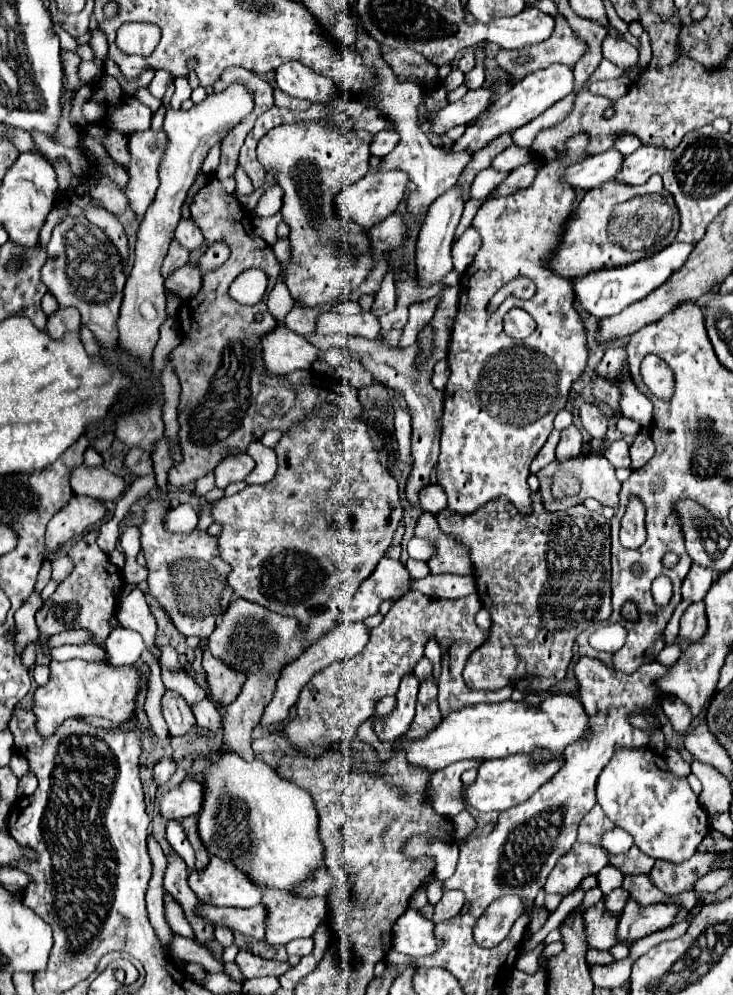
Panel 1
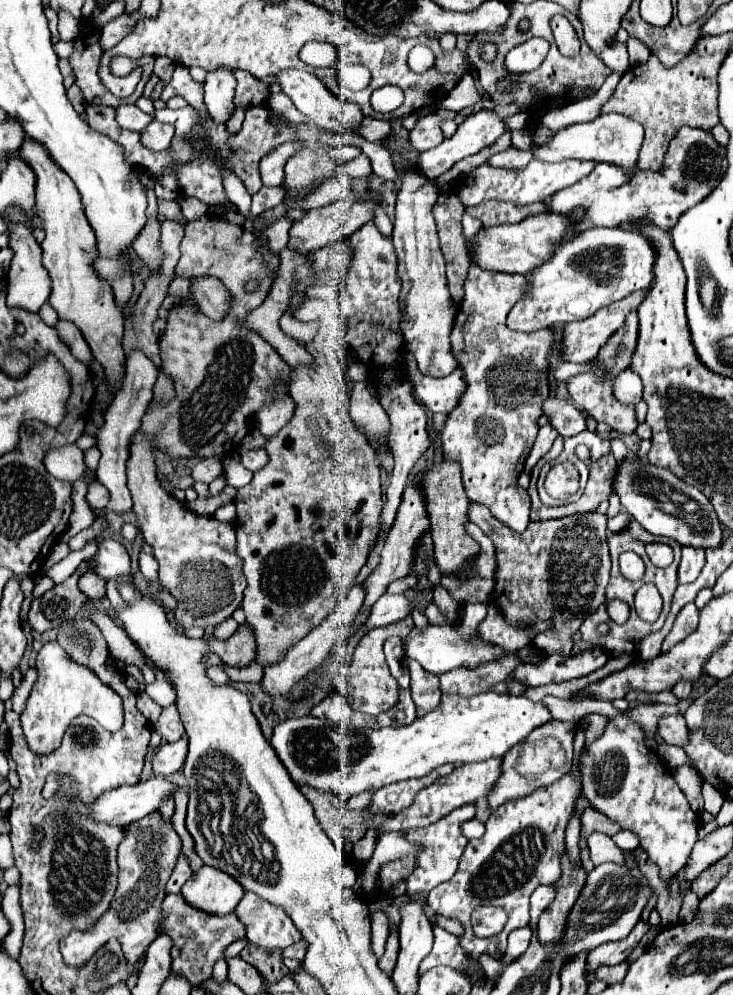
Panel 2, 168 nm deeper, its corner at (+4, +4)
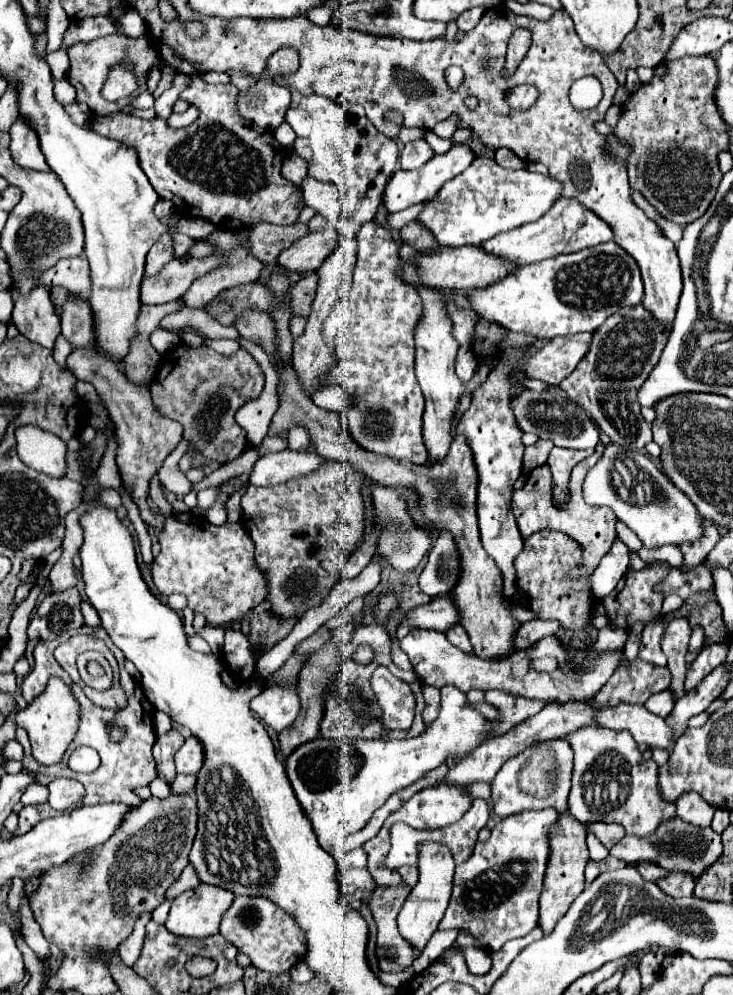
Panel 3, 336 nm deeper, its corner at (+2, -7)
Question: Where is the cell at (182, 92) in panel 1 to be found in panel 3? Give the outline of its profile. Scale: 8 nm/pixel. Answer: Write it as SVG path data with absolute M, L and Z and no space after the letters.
M191 75L191 77L193 77L193 83L179 95L179 99L183 99L183 101L187 101L189 105L195 105L195 107L199 109L199 117L197 117L197 121L195 121L193 125L175 131L175 129L169 129L169 127L165 125L163 119L145 121L145 119L139 119L139 117L135 117L135 115L131 115L131 113L121 113L121 111L117 111L117 113L113 113L113 115L103 117L99 123L91 123L91 129L93 129L95 133L99 133L99 135L117 139L117 141L121 141L121 143L133 147L133 149L137 151L139 165L141 165L143 173L147 175L147 179L151 181L153 189L157 191L157 195L159 195L161 199L173 201L175 213L177 213L177 215L183 215L183 217L203 217L203 219L209 219L211 223L215 223L217 227L221 227L221 229L239 229L239 227L250 226L251 223L255 223L255 221L267 221L267 223L273 223L273 225L293 225L293 223L297 221L299 211L301 211L301 207L297 207L301 191L299 191L299 187L295 187L291 181L285 181L285 179L281 177L281 163L283 163L287 151L277 143L277 139L273 137L273 133L265 133L265 129L259 129L257 125L253 125L253 121L241 119L241 117L239 117L239 113L235 111L235 109L237 109L237 105L235 105L237 87L231 87L231 85L224 84L205 83L205 81L203 81L201 77L197 77L197 75Z

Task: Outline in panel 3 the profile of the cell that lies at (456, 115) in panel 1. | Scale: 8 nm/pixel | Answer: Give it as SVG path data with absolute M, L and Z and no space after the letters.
M425 139L411 141L401 151L401 169L407 169L407 171L409 169L417 169L417 167L425 165L433 155L435 153L433 153L431 145Z

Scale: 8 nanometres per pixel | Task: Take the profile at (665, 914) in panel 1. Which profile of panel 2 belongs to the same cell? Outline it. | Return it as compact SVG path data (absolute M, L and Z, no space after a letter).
M639 920L639 924L633 928L633 932L627 938L623 938L623 942L607 942L607 944L591 950L587 956L587 976L591 978L599 966L615 966L615 964L621 964L623 960L627 960L631 950L643 938L643 934L647 934L647 928L649 928L649 924Z

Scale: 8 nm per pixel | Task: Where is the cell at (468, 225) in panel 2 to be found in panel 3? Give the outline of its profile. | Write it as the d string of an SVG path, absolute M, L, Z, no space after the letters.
M561 197L539 221L521 225L505 233L497 233L495 237L483 243L483 249L499 257L505 257L517 265L529 265L529 263L537 263L549 257L563 255L563 253L575 253L585 247L595 247L611 239L613 239L613 229L599 215L591 213L587 207L583 207L575 199Z

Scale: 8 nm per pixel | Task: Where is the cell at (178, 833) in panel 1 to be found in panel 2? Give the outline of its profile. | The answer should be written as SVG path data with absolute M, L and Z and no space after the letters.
M179 856L179 862L177 862L177 866L175 866L175 870L173 870L173 874L171 874L169 882L167 882L167 894L179 894L181 886L187 882L189 876L191 876L189 864L185 862L183 856Z

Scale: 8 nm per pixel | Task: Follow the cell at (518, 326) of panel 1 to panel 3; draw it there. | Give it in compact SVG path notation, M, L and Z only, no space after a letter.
M609 241L593 249L517 267L503 281L475 289L469 297L473 311L487 321L549 341L557 335L595 331L621 307L639 305L643 301L643 279L637 261L615 241Z

